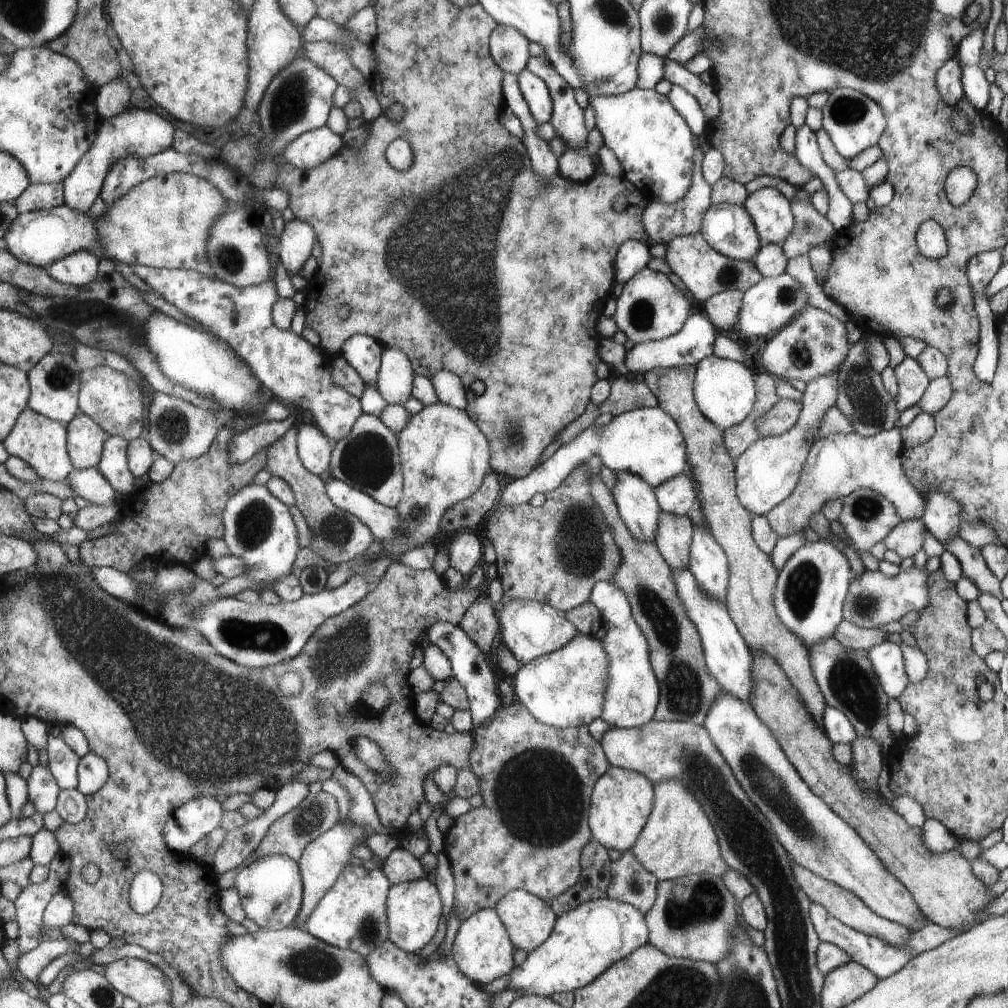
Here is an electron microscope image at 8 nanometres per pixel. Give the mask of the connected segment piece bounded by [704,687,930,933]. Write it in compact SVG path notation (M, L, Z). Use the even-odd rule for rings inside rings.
M722 687L722 694L714 700L709 714L706 714L704 726L709 730L718 750L725 756L726 762L732 767L738 782L744 787L746 794L753 799L758 810L761 810L762 814L769 819L777 838L796 864L804 866L824 880L845 887L846 890L858 895L858 898L861 898L862 902L865 902L866 906L869 906L870 910L877 915L906 926L911 933L918 932L926 924L930 924L914 900L913 894L894 874L888 872L886 865L880 862L880 858L874 854L873 848L866 844L865 839L819 795L814 794L813 789L801 777L792 760L782 750L781 743L774 738L773 731L758 718L756 711L748 701L738 700L736 696L730 694L730 690Z

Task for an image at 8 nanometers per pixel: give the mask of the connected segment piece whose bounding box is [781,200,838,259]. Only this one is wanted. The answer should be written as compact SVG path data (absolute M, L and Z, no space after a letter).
M793 200L792 211L794 229L781 243L786 258L807 254L832 236L837 237L838 231L832 226L832 222L814 208L811 200Z

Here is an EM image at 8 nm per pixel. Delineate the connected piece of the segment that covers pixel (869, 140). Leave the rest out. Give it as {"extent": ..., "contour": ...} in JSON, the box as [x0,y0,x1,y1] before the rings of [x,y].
{"extent":[821,88,888,159],"contour":[[[841,88],[829,93],[828,100],[821,109],[823,129],[830,135],[836,150],[847,159],[877,145],[887,129],[888,120],[882,106],[854,89]]]}

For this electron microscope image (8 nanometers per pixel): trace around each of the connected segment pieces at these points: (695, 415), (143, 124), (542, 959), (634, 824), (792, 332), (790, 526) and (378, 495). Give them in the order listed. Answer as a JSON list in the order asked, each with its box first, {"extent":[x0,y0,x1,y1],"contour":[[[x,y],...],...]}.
[{"extent":[642,365,827,731],"contour":[[[684,365],[673,369],[654,368],[643,374],[642,379],[657,395],[657,405],[673,415],[681,427],[682,434],[685,435],[688,447],[687,468],[690,469],[694,482],[698,484],[698,496],[702,500],[704,518],[714,538],[724,547],[729,561],[730,577],[725,601],[729,613],[740,628],[749,649],[752,652],[764,652],[778,662],[792,682],[792,686],[796,688],[802,706],[806,706],[814,722],[824,731],[822,716],[827,704],[824,692],[814,678],[806,644],[796,634],[792,634],[786,623],[778,618],[774,606],[774,588],[777,586],[780,572],[772,558],[757,545],[753,537],[754,515],[742,506],[738,498],[736,462],[725,446],[724,431],[710,422],[697,405],[693,386],[696,374],[697,367]]]},{"extent":[65,107,174,214],"contour":[[[131,107],[120,114],[110,114],[101,126],[100,136],[96,144],[82,158],[76,170],[65,180],[66,200],[68,206],[88,214],[98,198],[102,196],[106,178],[116,162],[126,156],[134,158],[148,158],[166,150],[170,145],[170,133],[174,126],[156,112]]]},{"extent":[508,897,648,996],"contour":[[[604,897],[578,904],[574,910],[557,916],[556,928],[546,942],[542,942],[536,950],[527,952],[526,960],[518,966],[514,965],[509,972],[508,989],[516,990],[518,994],[551,996],[554,992],[578,990],[600,977],[615,962],[628,957],[634,950],[640,949],[648,942],[648,920],[637,907],[630,903],[620,902],[613,898]]]},{"extent":[589,767,656,850],"contour":[[[610,767],[594,785],[589,808],[589,827],[593,838],[607,849],[631,850],[652,815],[656,787],[644,774],[622,767]]]},{"extent":[760,304,850,382],"contour":[[[809,304],[797,317],[790,320],[778,334],[768,340],[760,362],[767,372],[776,378],[785,380],[802,380],[812,382],[818,376],[840,372],[840,366],[845,364],[850,350],[850,342],[846,338],[846,323],[834,318],[829,311],[812,308]]]},{"extent":[765,426,925,537],"contour":[[[897,426],[870,437],[856,433],[824,433],[820,440],[812,444],[809,458],[793,493],[765,514],[770,526],[779,537],[803,531],[808,528],[813,514],[818,514],[826,502],[848,496],[857,488],[870,488],[882,494],[884,498],[888,498],[896,506],[902,521],[921,519],[925,513],[925,499],[918,494],[914,483],[906,478],[905,467],[902,466],[903,453],[904,442],[902,442],[901,429]]]},{"extent":[329,414,405,508],"contour":[[[361,414],[348,436],[336,441],[329,469],[332,477],[365,492],[384,506],[395,508],[404,496],[405,476],[398,436],[376,416]]]}]

